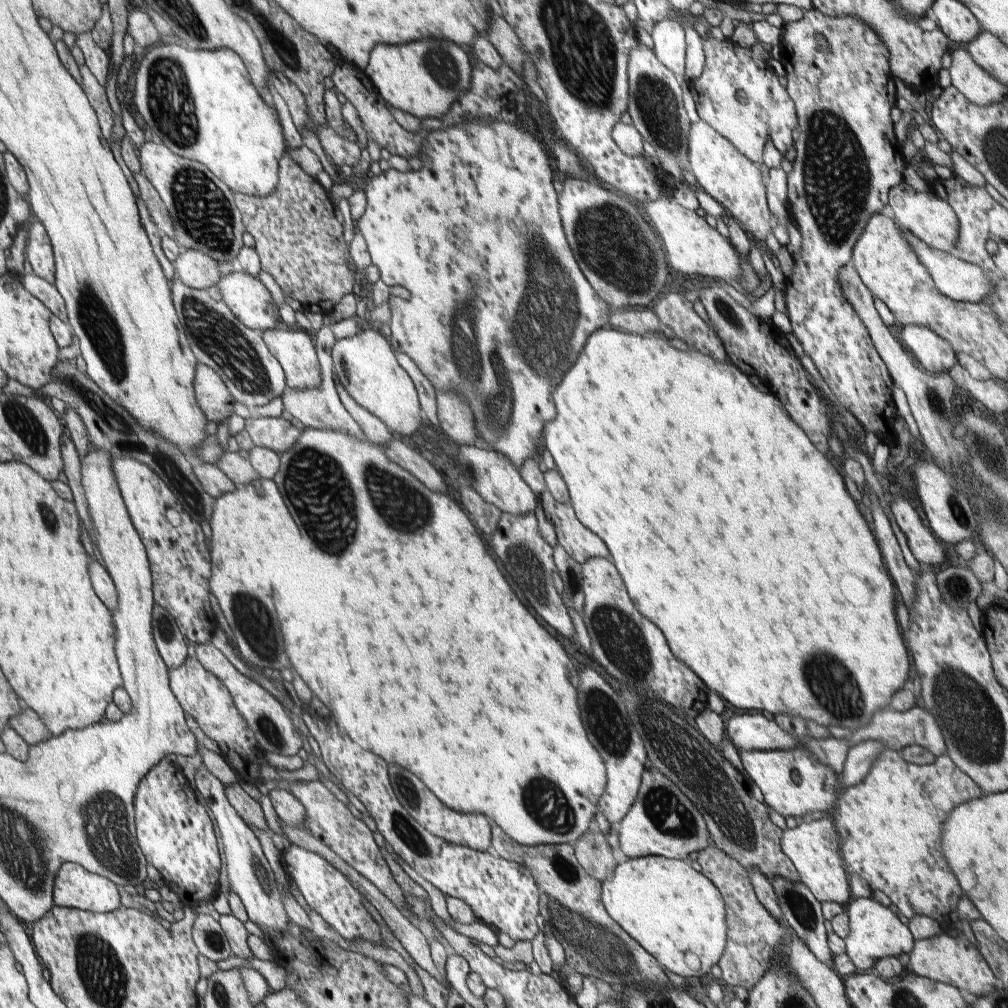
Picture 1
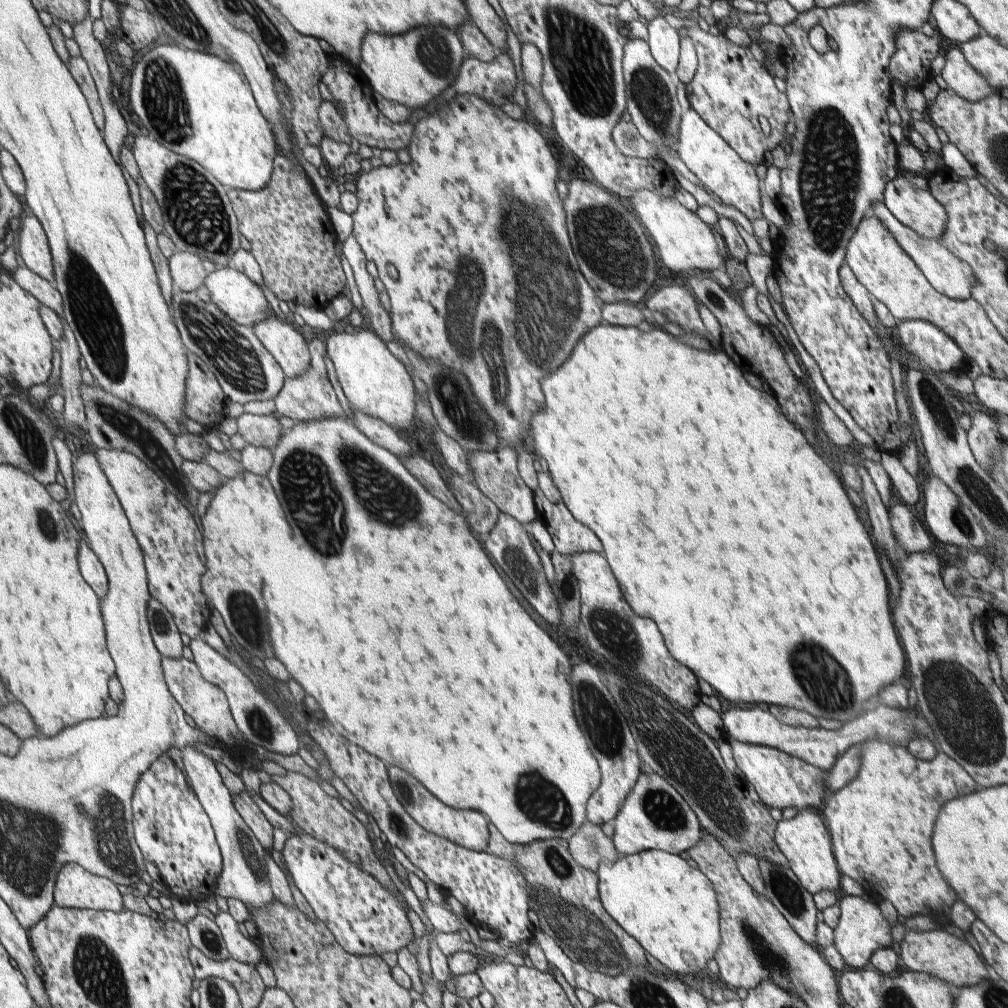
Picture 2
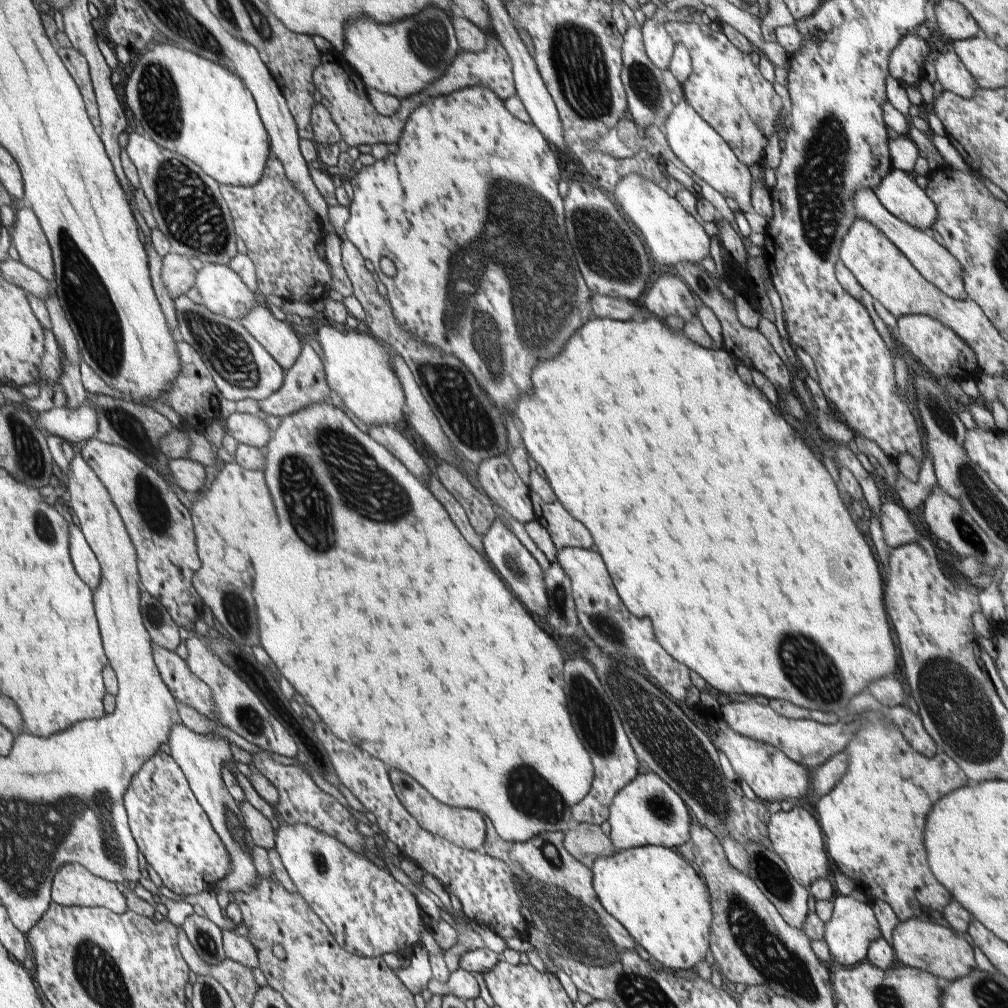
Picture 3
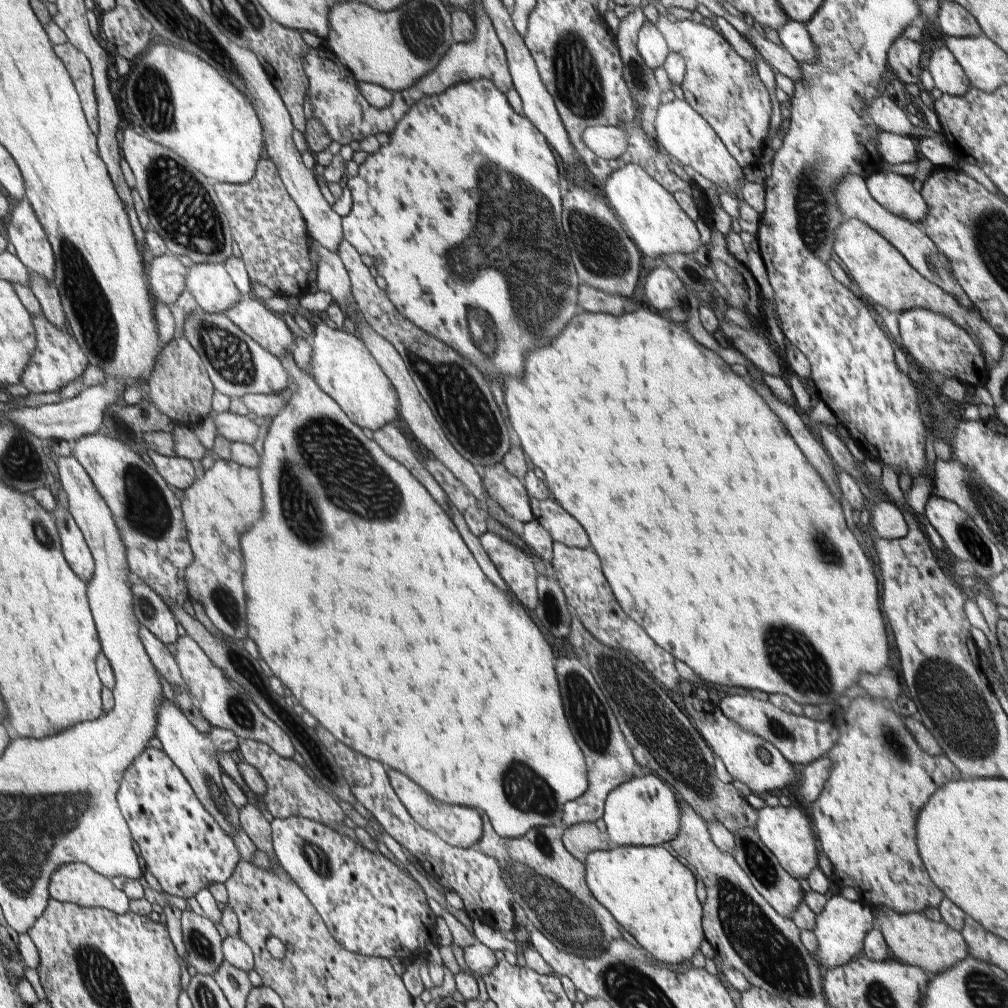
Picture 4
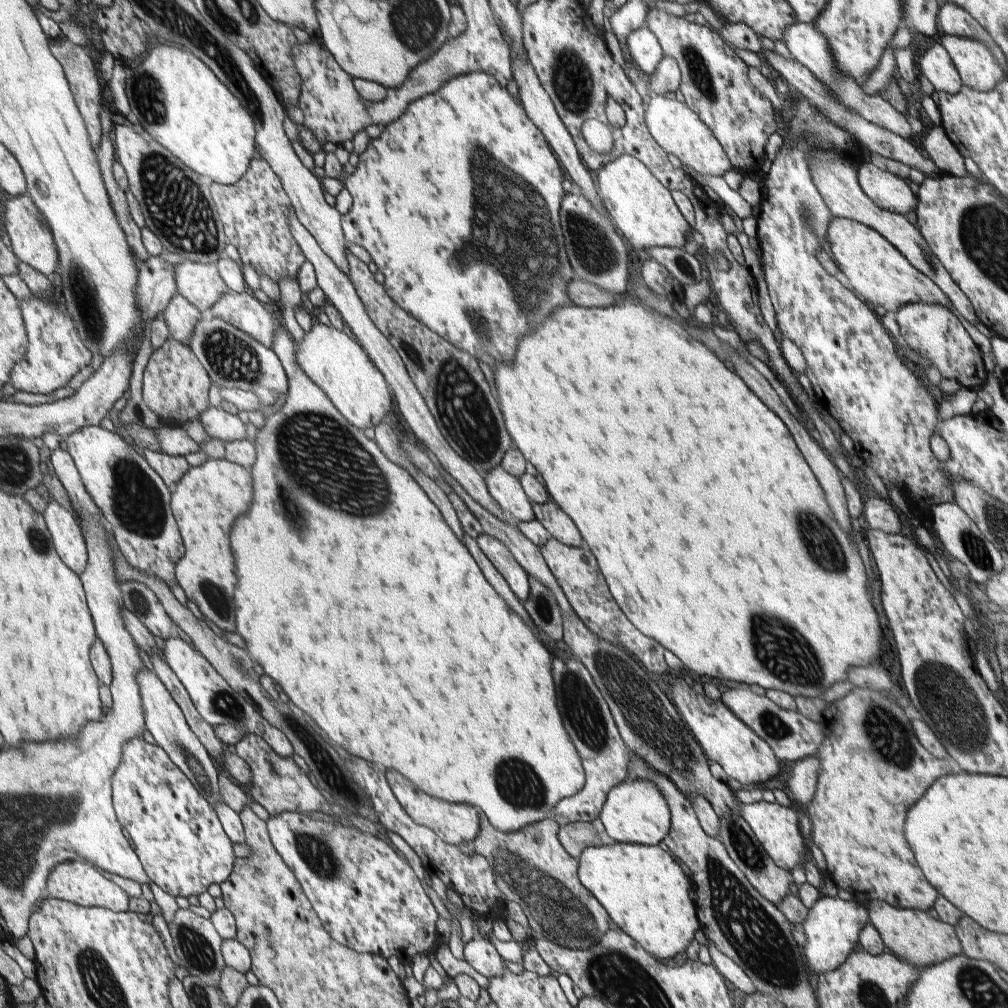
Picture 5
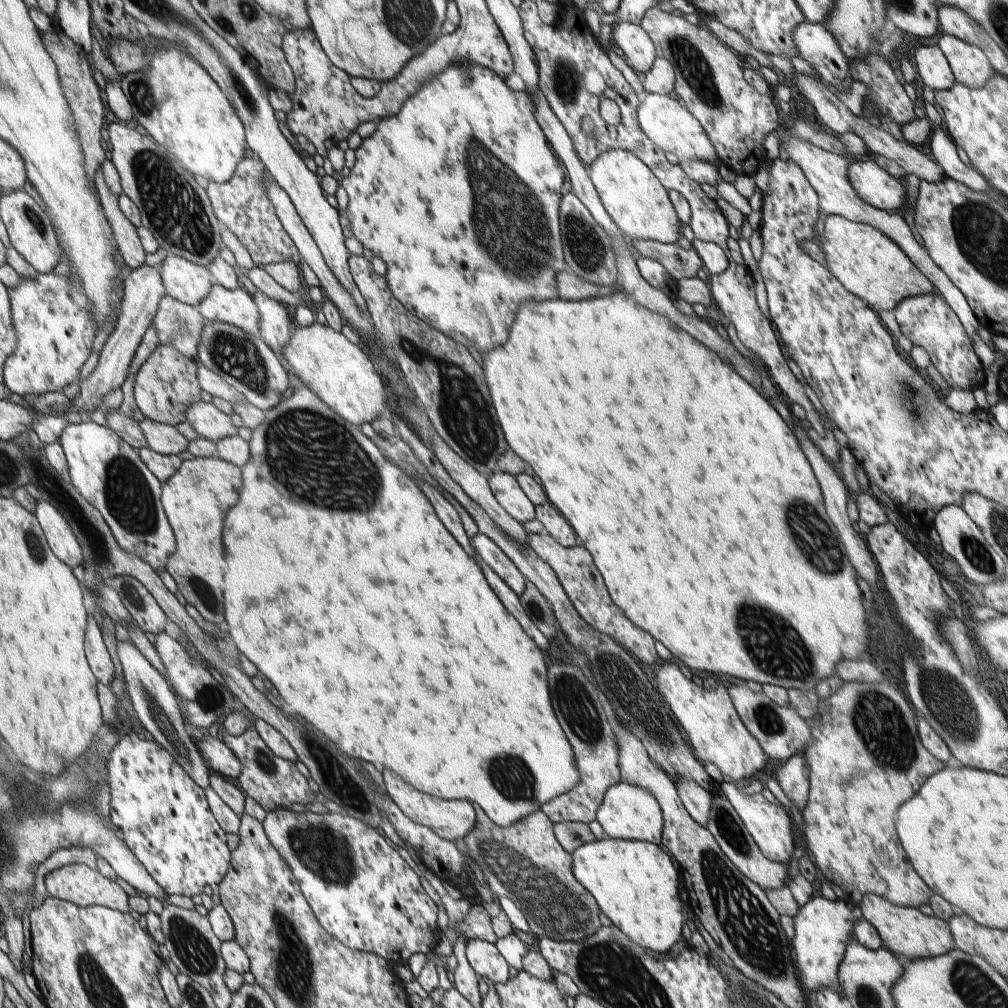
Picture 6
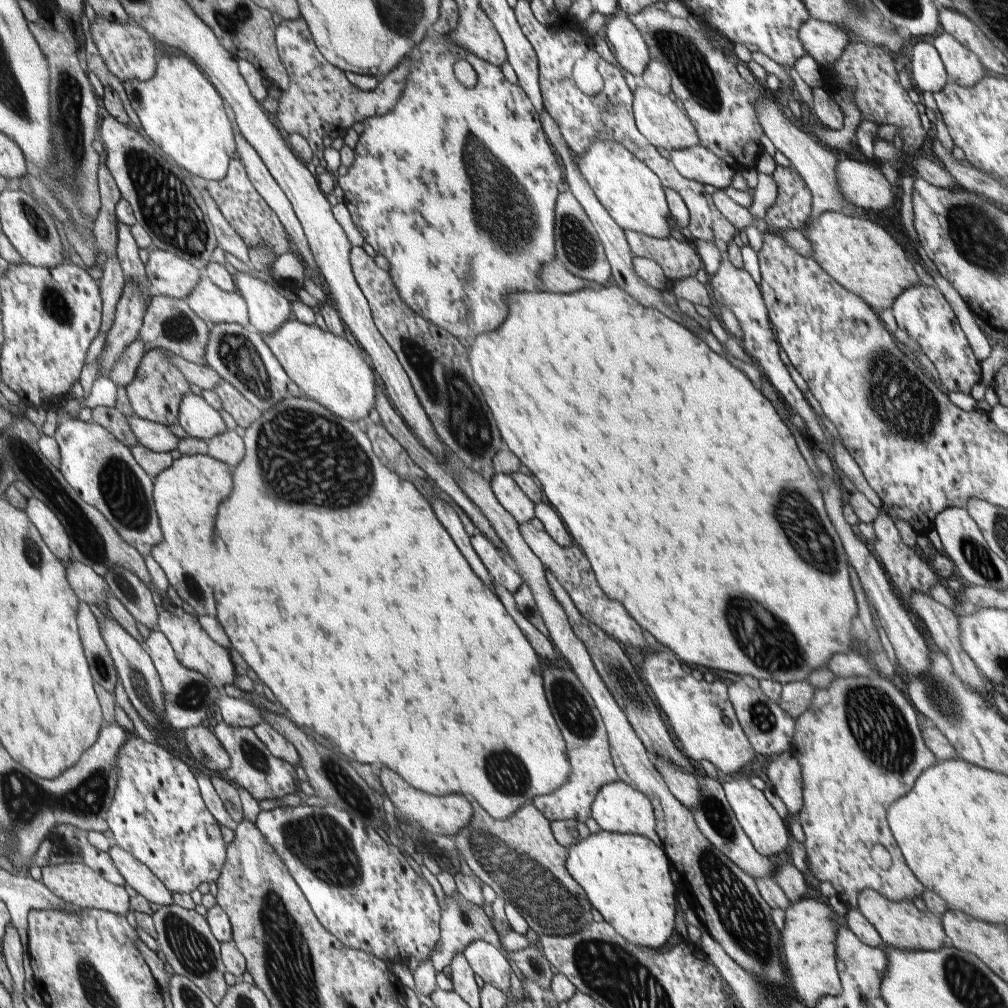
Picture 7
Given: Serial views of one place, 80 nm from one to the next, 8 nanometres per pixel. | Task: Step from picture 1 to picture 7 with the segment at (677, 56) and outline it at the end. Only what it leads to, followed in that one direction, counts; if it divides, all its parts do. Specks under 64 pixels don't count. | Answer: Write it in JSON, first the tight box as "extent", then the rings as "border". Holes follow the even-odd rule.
{"extent":[606,12,651,80],"border":[[[617,12],[609,16],[606,43],[620,66],[640,80],[651,61],[648,43],[626,14]]]}

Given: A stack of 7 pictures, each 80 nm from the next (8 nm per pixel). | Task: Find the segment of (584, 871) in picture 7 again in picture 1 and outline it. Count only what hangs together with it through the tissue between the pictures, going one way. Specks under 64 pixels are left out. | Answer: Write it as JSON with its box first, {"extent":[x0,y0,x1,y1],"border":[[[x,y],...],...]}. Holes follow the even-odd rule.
{"extent":[602,855,727,978],"border":[[[660,855],[621,858],[610,877],[602,882],[603,904],[615,920],[648,954],[666,970],[690,978],[706,976],[718,964],[727,943],[727,914],[721,892],[692,861],[669,859]]]}

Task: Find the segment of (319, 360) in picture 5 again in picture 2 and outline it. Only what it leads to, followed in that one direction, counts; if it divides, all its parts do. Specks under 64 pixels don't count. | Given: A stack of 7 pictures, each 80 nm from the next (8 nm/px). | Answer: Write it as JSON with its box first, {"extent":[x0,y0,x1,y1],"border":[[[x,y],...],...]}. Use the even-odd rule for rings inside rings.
{"extent":[324,326,417,431],"border":[[[364,326],[359,328],[356,334],[334,331],[328,332],[324,338],[327,355],[334,364],[338,380],[350,406],[383,420],[397,431],[408,430],[414,424],[417,407],[414,384],[404,364],[392,356],[392,352],[382,342],[382,337],[378,336],[372,328]]]}

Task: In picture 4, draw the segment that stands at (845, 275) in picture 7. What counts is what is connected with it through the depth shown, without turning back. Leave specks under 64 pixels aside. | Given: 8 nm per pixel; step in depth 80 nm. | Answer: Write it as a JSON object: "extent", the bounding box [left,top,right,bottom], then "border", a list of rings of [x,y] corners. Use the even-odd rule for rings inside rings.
{"extent":[834,219,1005,370],"border":[[[848,219],[834,231],[834,252],[840,258],[842,266],[848,270],[849,277],[858,284],[860,290],[868,297],[866,302],[879,310],[886,308],[890,312],[907,311],[910,309],[926,309],[949,318],[968,334],[976,334],[979,346],[988,370],[992,370],[1002,358],[1005,341],[990,326],[987,319],[974,306],[963,307],[952,295],[949,295],[926,280],[915,268],[888,242],[879,232],[870,228],[860,219]]]}

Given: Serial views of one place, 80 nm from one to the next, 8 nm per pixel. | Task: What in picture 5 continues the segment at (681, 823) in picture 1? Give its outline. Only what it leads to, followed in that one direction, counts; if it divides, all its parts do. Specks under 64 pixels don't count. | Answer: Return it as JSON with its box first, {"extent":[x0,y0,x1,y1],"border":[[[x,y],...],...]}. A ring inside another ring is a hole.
{"extent":[599,779,671,845],"border":[[[630,779],[612,787],[599,814],[608,836],[616,843],[658,845],[671,829],[671,812],[665,796],[648,779]]]}

